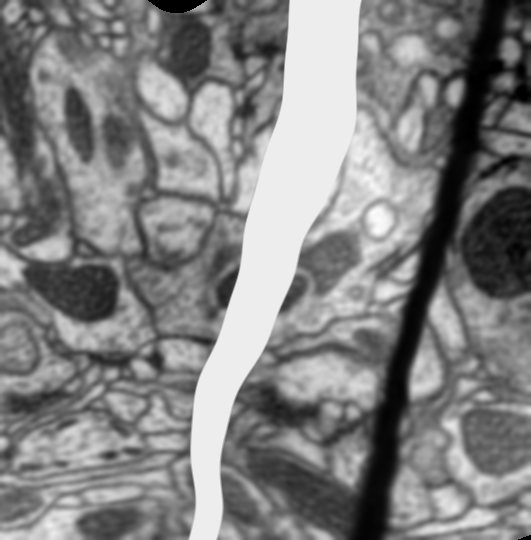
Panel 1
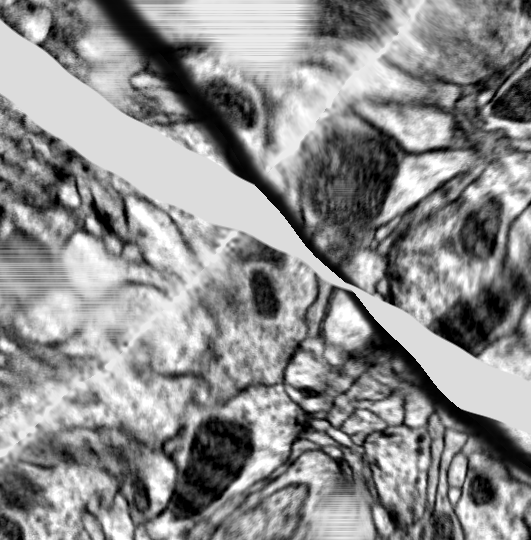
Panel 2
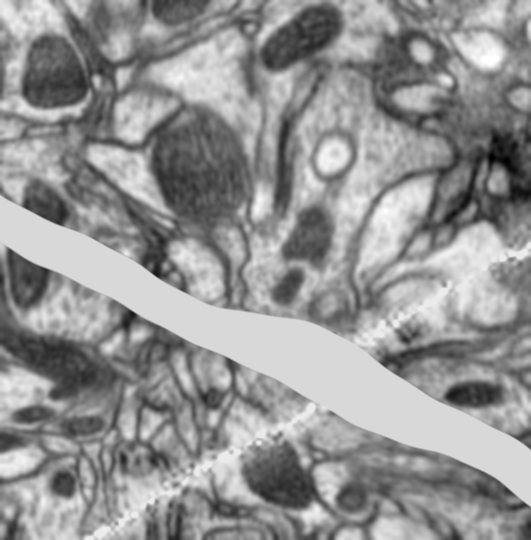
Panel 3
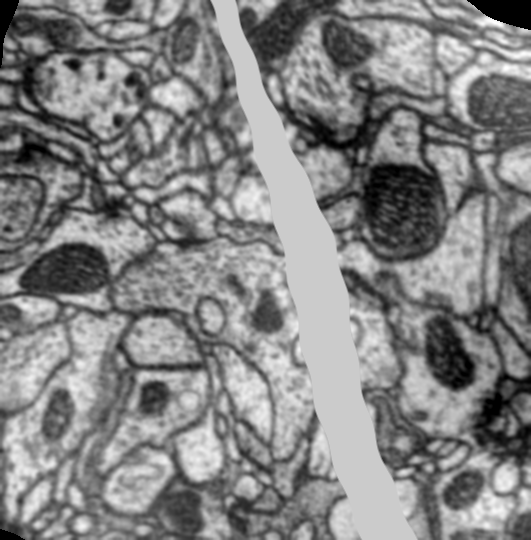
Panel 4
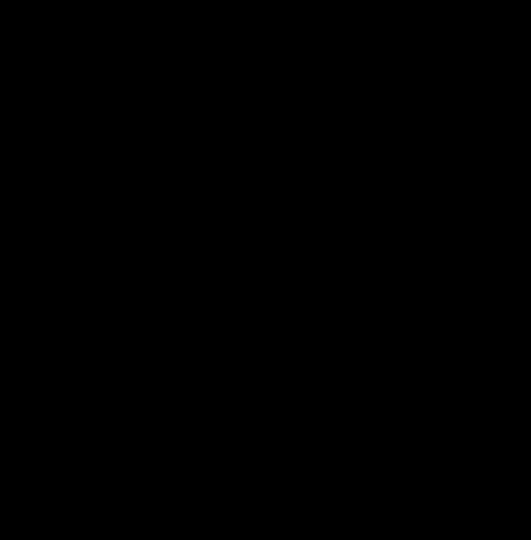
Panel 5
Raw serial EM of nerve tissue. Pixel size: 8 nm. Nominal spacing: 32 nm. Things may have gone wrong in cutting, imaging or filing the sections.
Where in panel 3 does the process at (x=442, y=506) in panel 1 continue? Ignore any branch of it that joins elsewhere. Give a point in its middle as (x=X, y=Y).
(x=8, y=129)

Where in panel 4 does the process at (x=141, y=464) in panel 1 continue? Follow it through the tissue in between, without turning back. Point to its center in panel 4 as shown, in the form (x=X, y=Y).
(x=159, y=69)

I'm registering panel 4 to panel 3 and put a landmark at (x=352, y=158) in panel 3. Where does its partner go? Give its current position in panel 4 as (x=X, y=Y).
(x=296, y=365)

